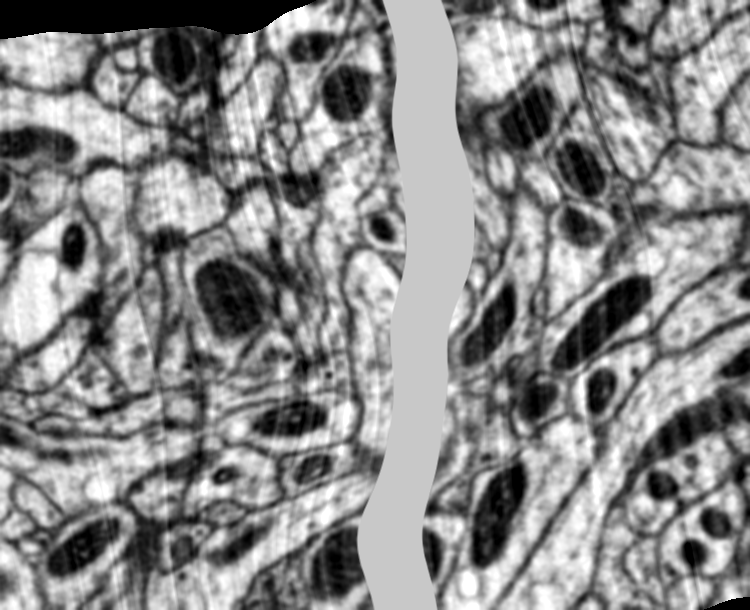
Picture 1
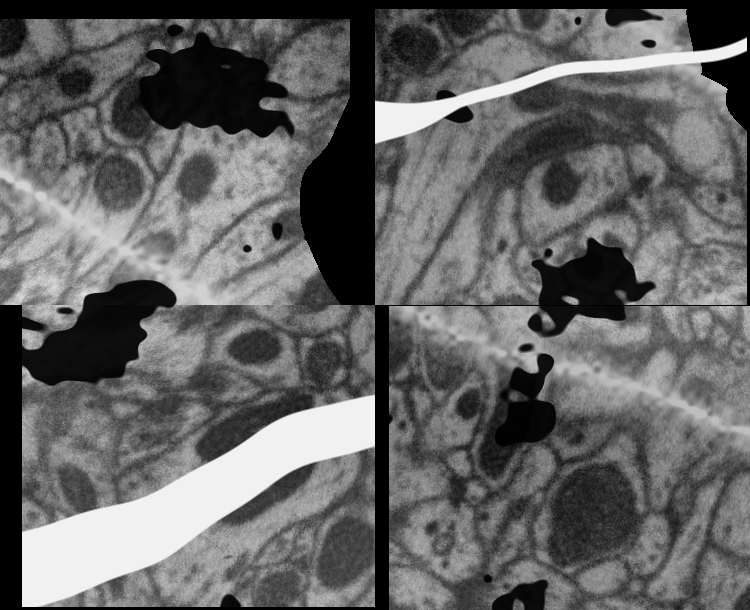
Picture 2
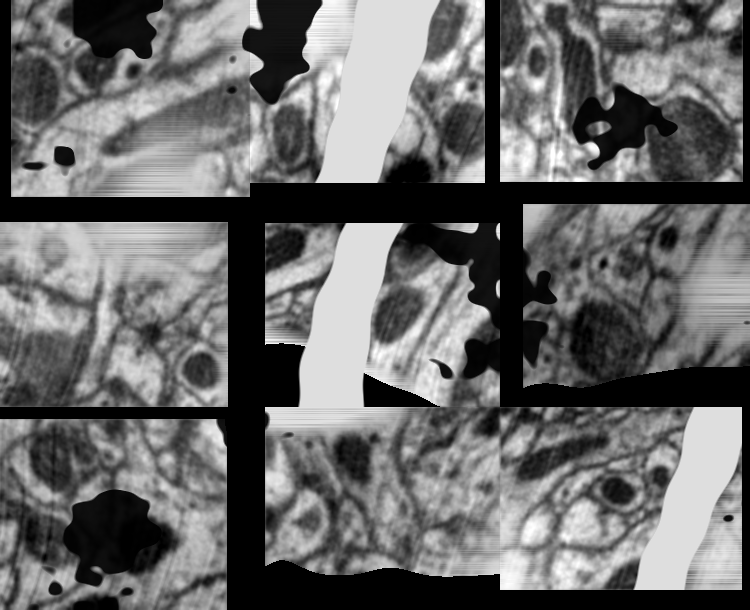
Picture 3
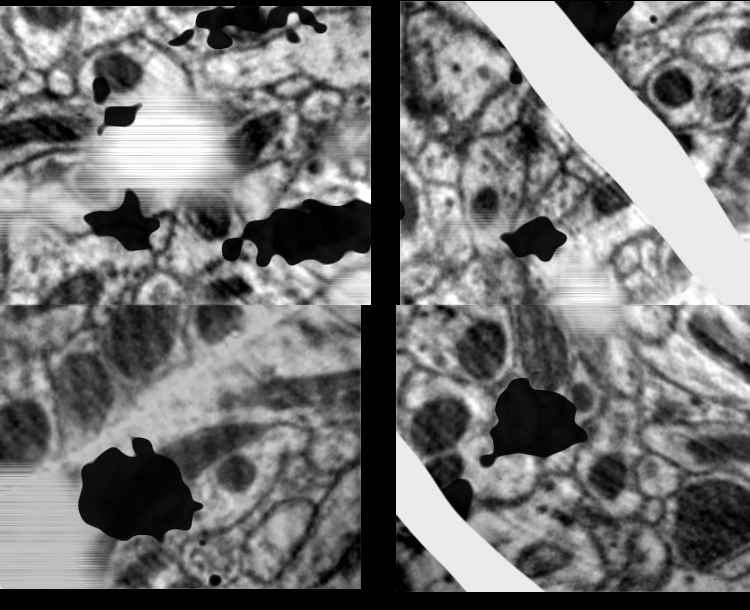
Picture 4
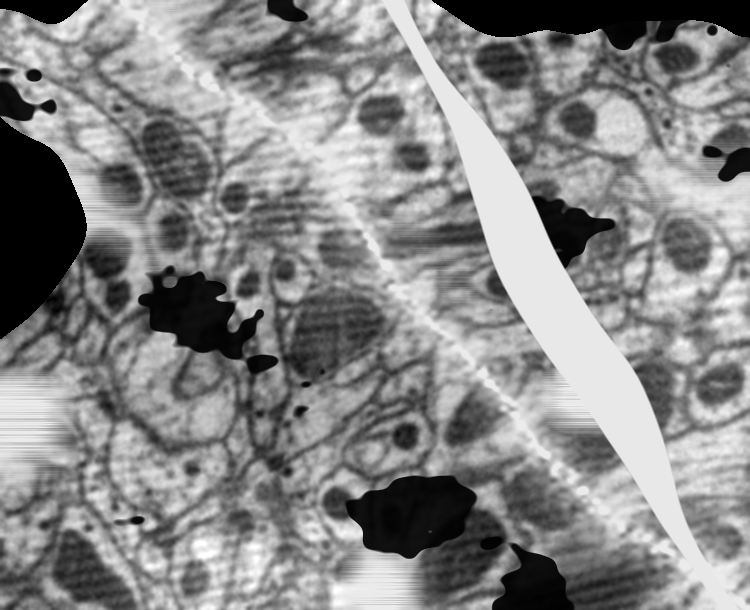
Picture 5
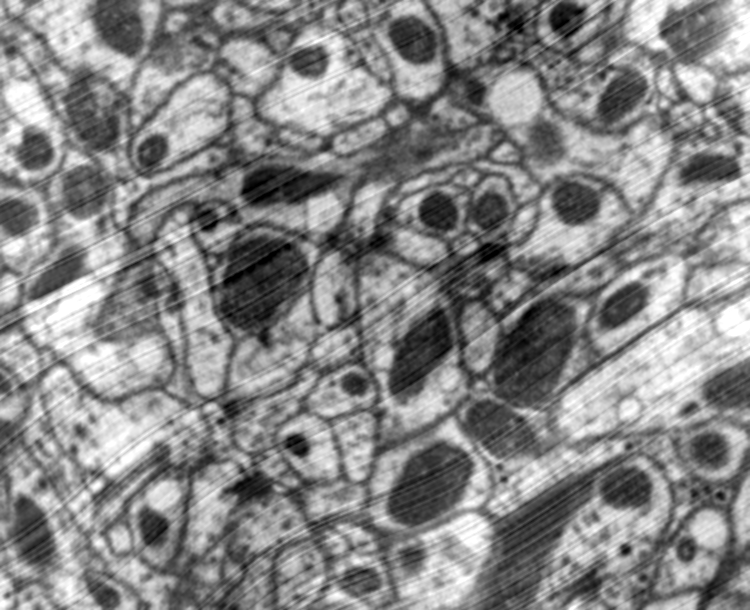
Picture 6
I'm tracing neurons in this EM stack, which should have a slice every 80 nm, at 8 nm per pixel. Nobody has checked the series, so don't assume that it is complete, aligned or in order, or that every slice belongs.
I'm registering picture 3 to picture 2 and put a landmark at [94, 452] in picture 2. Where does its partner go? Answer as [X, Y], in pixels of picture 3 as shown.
[378, 432]

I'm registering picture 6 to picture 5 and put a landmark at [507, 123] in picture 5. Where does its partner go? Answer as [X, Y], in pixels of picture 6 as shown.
[404, 90]

